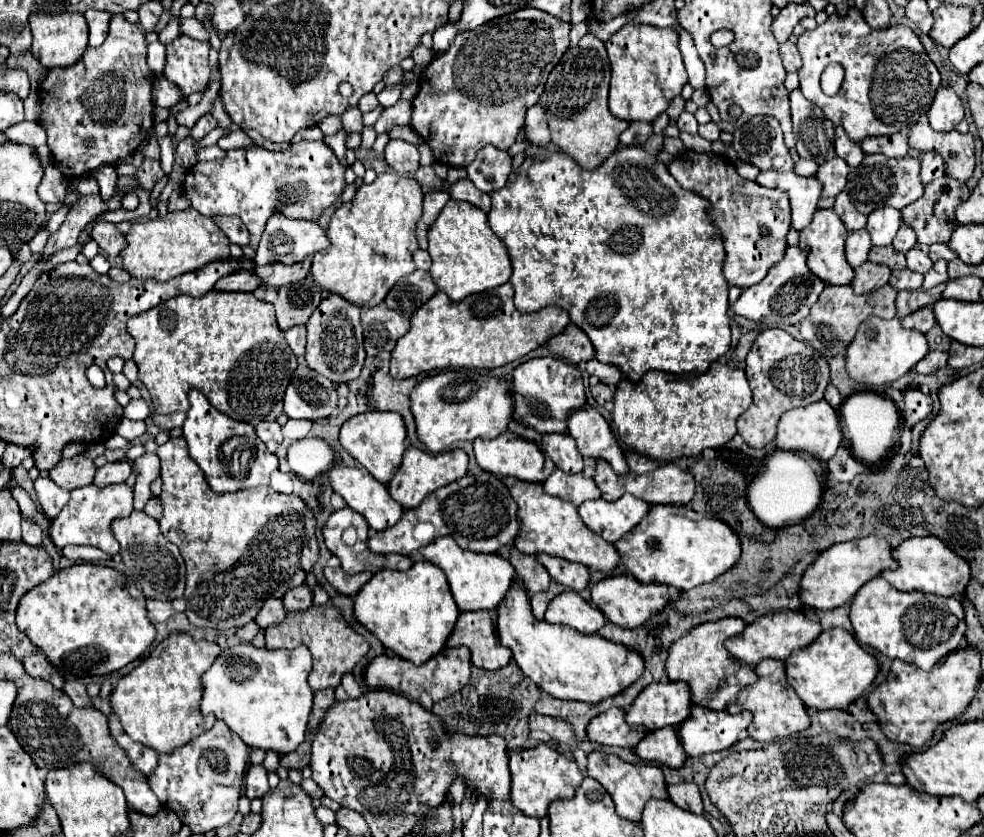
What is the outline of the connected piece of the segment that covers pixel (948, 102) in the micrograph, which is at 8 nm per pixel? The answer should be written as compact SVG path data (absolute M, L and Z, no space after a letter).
M951 87L937 89L937 95L927 111L929 125L935 131L953 131L955 125L963 119L963 103Z

